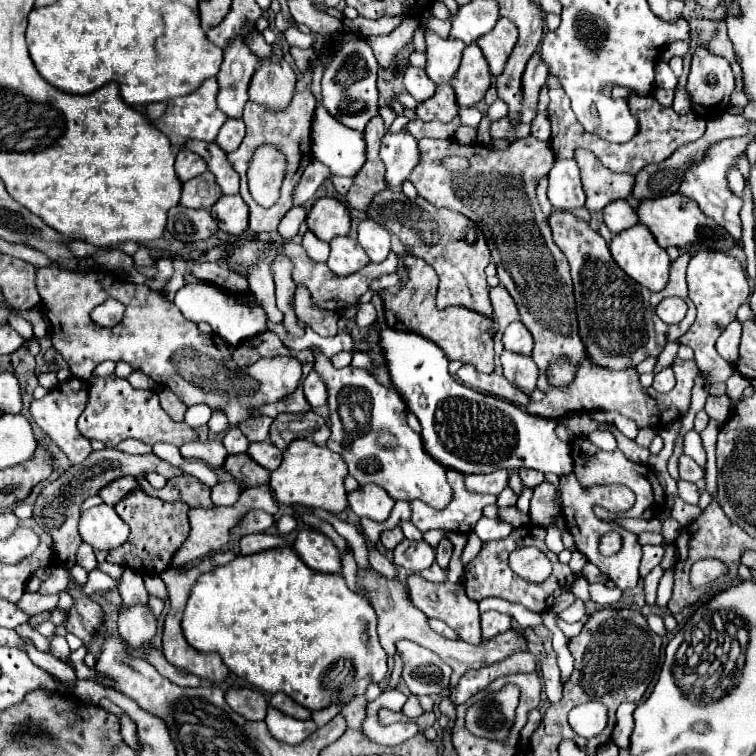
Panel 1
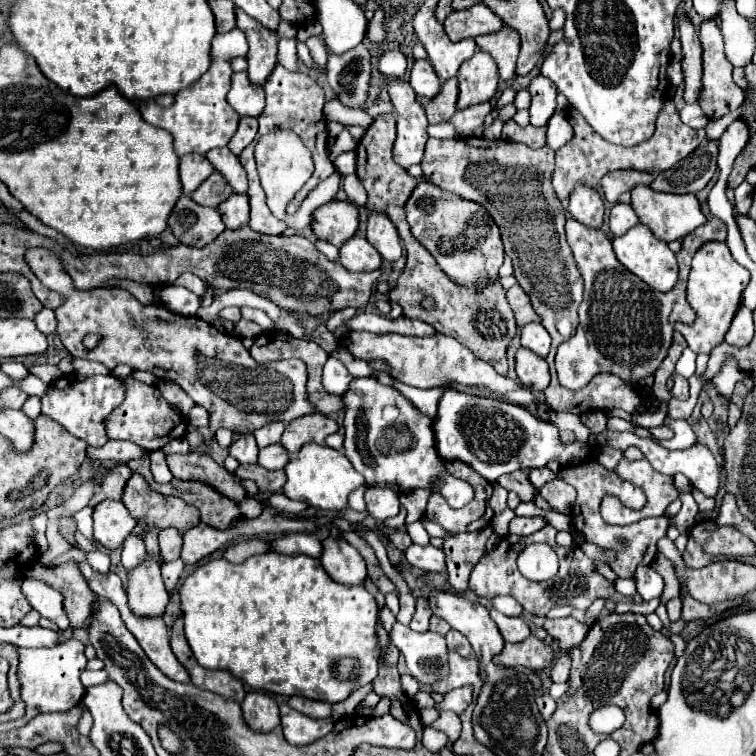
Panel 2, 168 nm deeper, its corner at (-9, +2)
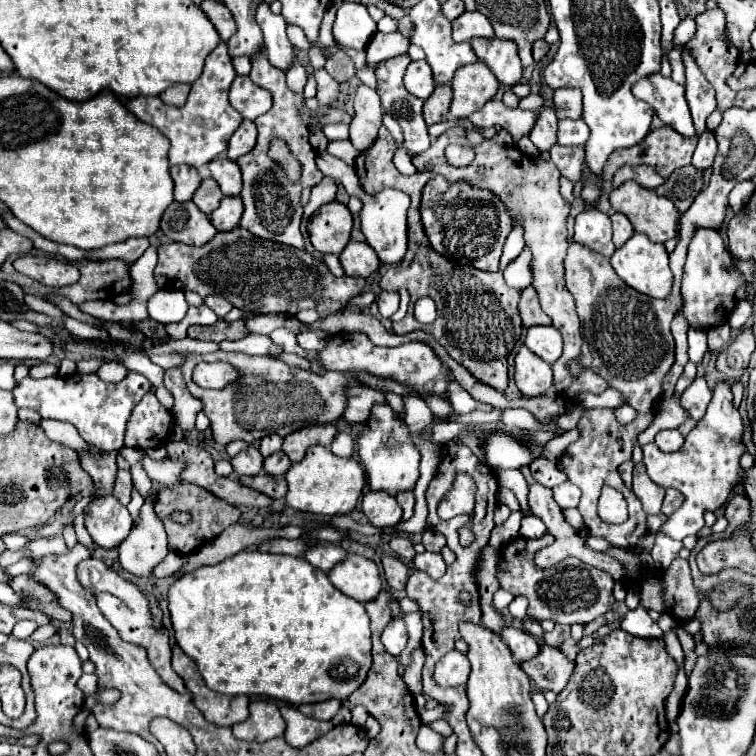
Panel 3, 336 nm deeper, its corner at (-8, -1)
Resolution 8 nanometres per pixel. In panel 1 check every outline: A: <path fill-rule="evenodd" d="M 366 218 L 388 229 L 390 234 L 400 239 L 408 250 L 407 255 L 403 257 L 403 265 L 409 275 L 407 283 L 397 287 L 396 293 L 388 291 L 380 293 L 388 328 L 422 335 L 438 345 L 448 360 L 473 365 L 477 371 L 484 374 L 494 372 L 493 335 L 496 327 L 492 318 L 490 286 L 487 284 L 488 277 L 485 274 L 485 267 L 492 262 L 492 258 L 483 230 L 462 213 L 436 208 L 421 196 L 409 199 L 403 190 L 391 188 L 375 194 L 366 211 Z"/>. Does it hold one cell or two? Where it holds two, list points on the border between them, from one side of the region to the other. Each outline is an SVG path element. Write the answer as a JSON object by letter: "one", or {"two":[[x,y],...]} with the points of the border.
{"A":{"two":[[407,252],[422,258],[436,273],[435,303],[439,308],[461,304],[491,317]]}}

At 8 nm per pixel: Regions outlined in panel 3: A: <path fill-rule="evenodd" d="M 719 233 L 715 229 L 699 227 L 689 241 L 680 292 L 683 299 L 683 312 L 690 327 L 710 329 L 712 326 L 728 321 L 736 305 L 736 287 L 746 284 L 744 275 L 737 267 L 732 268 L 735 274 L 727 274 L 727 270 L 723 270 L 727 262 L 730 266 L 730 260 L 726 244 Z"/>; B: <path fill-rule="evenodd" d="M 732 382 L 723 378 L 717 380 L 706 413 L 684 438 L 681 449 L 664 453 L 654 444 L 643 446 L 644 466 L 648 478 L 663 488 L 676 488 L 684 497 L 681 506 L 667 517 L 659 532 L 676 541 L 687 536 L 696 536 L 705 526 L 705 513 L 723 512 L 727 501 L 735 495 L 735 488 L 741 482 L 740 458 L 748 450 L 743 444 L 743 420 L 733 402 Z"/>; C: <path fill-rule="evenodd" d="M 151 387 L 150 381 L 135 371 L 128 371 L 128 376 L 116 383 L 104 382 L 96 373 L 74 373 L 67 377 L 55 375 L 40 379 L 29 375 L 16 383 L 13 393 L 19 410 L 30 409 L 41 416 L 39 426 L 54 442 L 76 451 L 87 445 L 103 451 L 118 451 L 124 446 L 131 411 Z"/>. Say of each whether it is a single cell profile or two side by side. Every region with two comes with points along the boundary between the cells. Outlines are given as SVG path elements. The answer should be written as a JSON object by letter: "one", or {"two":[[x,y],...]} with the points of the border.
{"A":"one","B":"one","C":{"two":[[42,419],[51,418],[68,421],[87,444]]}}

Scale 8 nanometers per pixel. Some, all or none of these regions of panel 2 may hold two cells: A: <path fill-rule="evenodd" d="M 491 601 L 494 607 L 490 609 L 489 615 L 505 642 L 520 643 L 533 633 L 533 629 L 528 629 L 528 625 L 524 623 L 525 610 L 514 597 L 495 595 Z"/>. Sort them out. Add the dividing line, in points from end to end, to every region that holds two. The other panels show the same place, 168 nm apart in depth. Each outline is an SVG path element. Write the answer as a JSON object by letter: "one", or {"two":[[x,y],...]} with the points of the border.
{"A":{"two":[[493,609],[496,608],[508,616],[523,617]]}}

